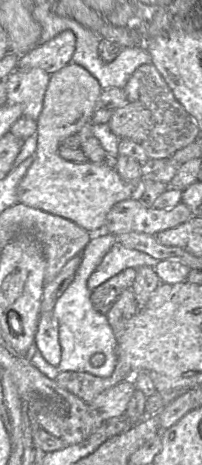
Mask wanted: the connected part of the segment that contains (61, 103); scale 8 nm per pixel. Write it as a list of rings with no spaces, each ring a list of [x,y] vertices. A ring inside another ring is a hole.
[[[69,63],[50,75],[42,111],[36,121],[37,148],[34,161],[17,187],[19,203],[68,219],[93,235],[104,232],[106,216],[116,203],[137,195],[137,186],[124,182],[115,169],[91,161],[70,162],[63,159],[58,153],[63,140],[77,134],[85,124],[91,122],[92,115],[96,110],[96,102],[102,90],[96,78],[86,69],[74,63]]]

